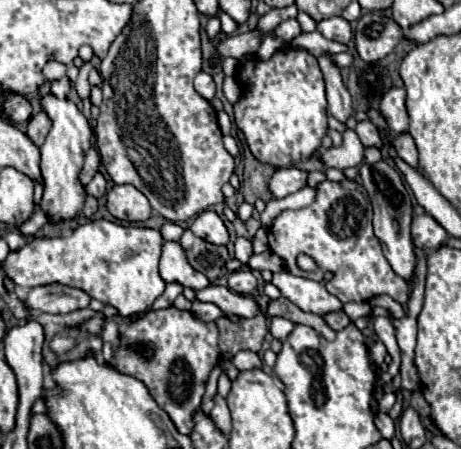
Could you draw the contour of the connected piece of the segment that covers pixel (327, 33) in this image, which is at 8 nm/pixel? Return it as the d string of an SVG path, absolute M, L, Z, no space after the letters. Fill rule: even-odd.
M332 16L332 18L324 18L322 22L318 22L316 30L322 32L324 38L340 42L340 44L348 44L352 38L352 30L350 30L350 22L346 22L340 16Z

